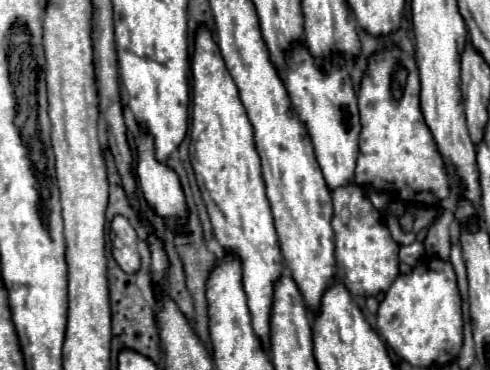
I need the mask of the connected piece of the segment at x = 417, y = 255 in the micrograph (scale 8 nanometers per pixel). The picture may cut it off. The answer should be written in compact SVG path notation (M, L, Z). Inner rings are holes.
M414 242L414 244L402 246L398 256L399 260L402 260L404 264L408 264L408 266L416 266L416 264L420 264L422 254L424 254L424 246L422 246L420 242Z

